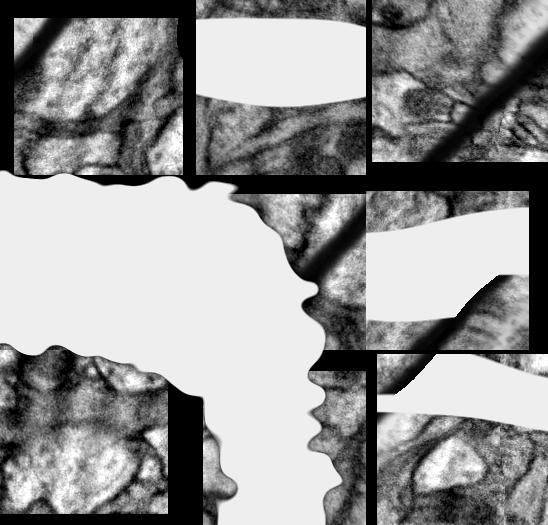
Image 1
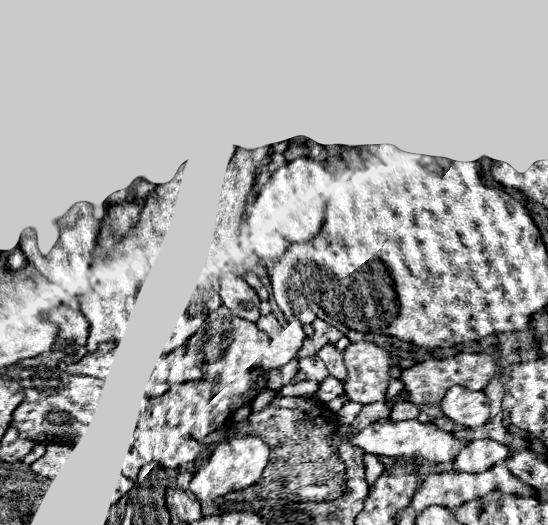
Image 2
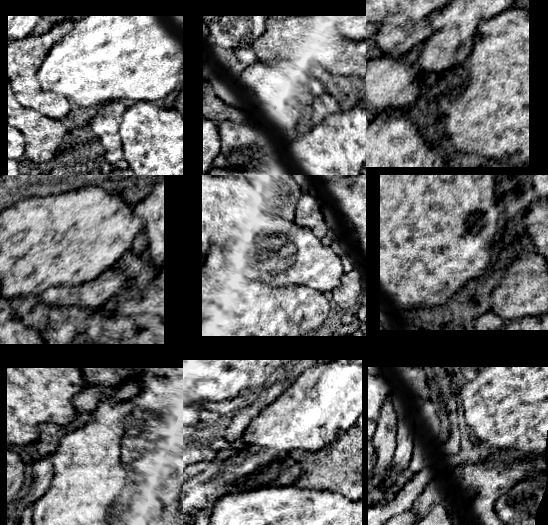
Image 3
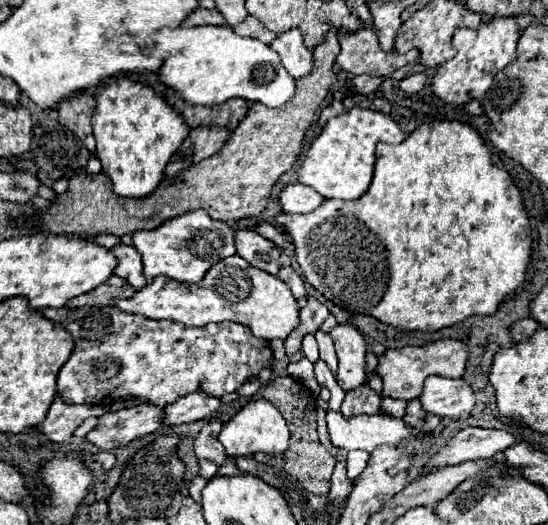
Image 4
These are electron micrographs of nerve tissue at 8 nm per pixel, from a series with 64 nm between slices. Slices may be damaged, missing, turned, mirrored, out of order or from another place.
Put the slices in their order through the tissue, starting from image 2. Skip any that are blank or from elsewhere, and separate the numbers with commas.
2, 4, 1, 3

